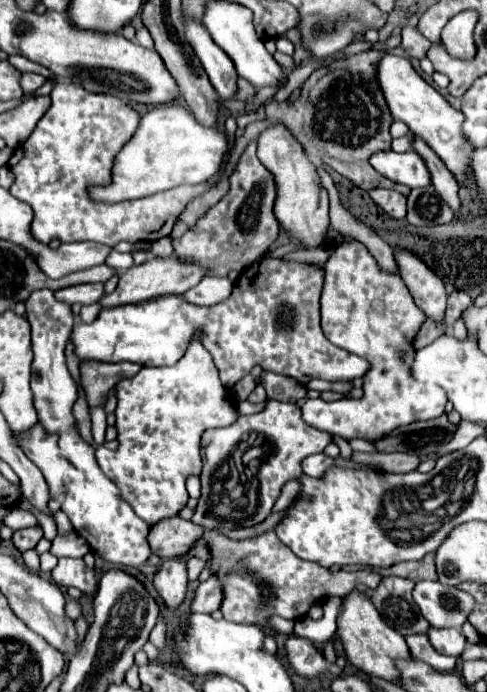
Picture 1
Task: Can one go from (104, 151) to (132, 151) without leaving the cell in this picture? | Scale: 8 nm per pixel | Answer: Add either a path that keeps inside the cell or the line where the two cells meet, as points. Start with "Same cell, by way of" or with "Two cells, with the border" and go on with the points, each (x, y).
Two cells, with the border (141, 116), (136, 132), (114, 157), (109, 183), (107, 185), (90, 185), (88, 187)

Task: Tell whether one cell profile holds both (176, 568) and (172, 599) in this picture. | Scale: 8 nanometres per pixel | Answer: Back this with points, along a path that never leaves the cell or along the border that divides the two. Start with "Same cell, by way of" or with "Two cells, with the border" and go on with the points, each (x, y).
Same cell, by way of (176, 584)

